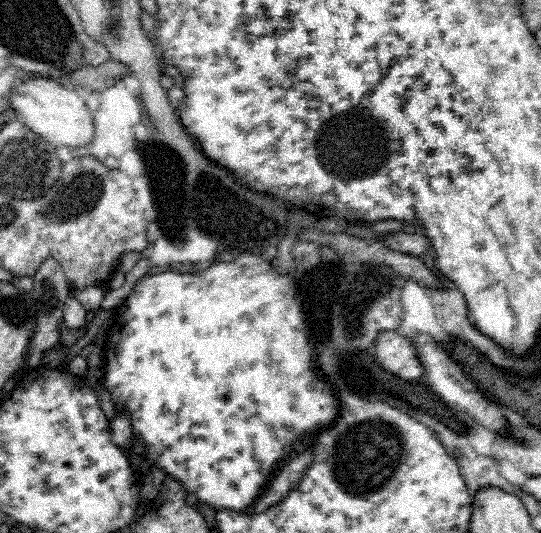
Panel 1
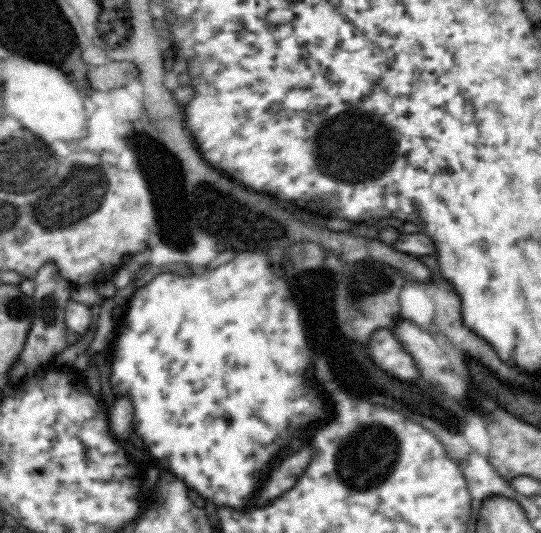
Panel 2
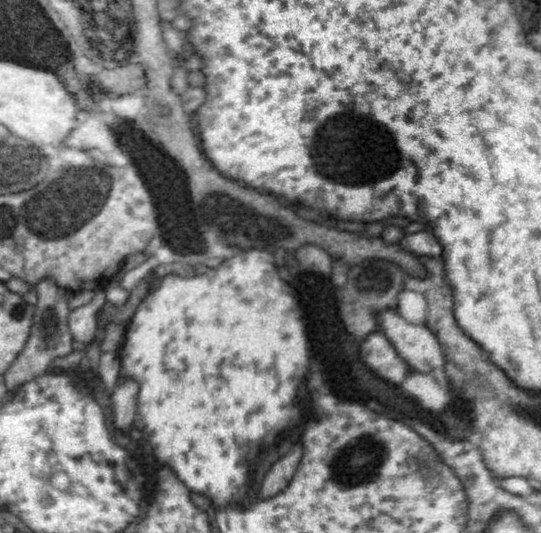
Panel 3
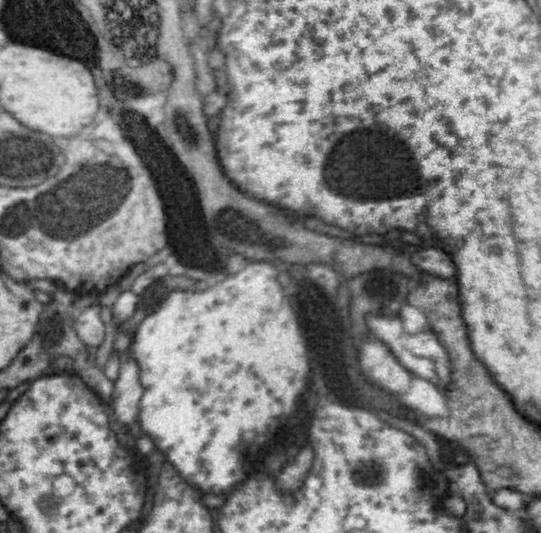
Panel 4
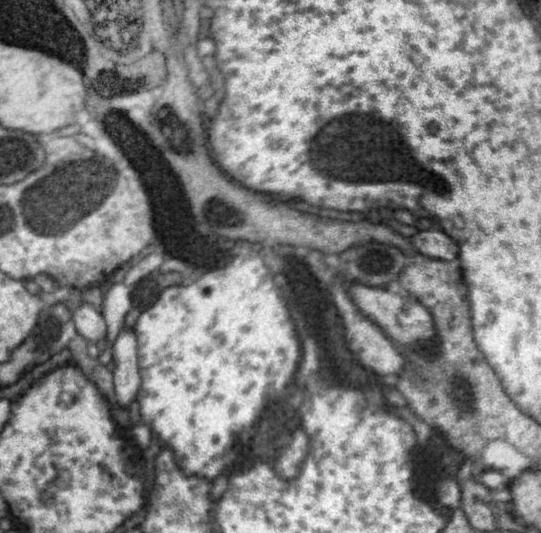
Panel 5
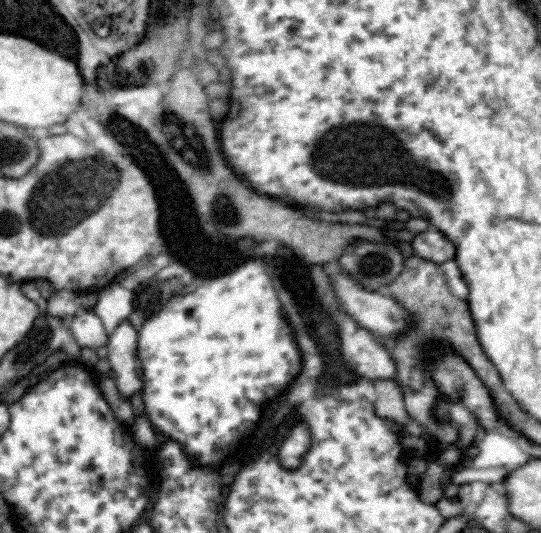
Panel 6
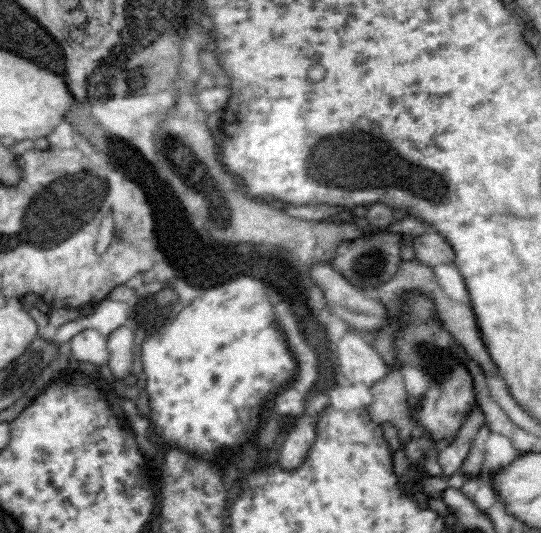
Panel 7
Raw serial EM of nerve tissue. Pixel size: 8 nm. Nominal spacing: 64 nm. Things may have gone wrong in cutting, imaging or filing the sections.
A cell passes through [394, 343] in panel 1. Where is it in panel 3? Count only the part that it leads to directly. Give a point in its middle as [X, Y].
[376, 352]

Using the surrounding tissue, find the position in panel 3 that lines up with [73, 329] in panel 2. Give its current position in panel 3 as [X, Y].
[75, 333]

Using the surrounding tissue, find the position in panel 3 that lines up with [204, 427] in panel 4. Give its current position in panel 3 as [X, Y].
[202, 422]

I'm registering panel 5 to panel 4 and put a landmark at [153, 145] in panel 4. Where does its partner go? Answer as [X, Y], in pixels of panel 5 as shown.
[137, 141]

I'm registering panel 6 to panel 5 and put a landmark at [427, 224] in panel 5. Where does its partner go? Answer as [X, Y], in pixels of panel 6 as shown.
[421, 225]

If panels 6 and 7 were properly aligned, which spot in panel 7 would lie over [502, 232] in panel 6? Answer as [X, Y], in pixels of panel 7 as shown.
[495, 232]

